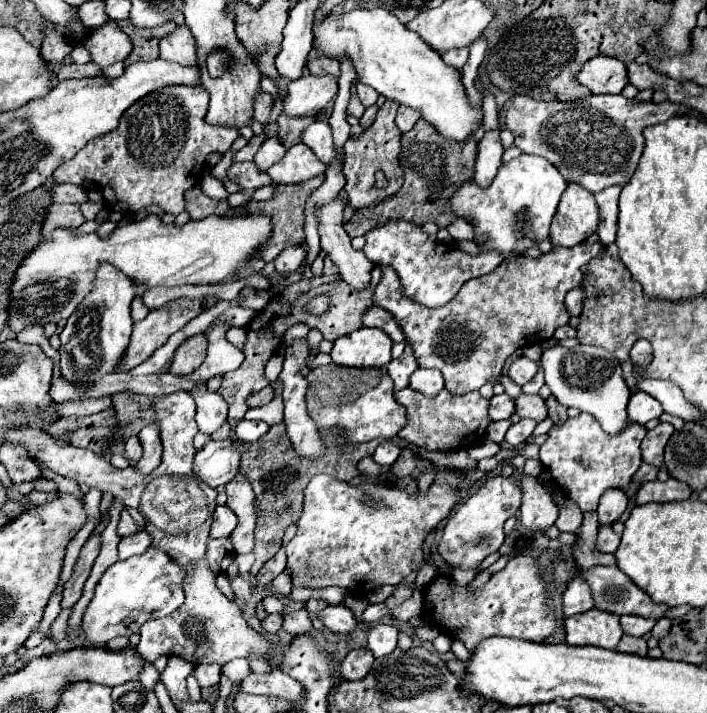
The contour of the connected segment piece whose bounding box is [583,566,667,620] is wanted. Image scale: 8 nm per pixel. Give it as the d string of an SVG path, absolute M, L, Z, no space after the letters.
M591 566L583 572L583 580L589 584L595 608L611 614L635 614L645 618L663 618L667 606L657 606L629 576L617 566Z

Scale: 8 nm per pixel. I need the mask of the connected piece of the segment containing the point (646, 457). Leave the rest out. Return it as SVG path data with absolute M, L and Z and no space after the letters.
M661 422L659 426L655 426L653 430L647 432L647 436L643 438L643 444L641 444L643 462L653 464L657 468L663 466L663 450L665 450L665 444L667 444L669 436L673 434L673 430L675 428L671 424Z

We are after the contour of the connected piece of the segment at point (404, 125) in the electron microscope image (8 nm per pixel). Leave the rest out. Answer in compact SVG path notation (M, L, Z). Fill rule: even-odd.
M399 106L399 110L397 110L397 120L395 120L399 130L409 132L409 130L415 126L417 120L419 120L419 112L417 112L417 110L407 108L407 106Z

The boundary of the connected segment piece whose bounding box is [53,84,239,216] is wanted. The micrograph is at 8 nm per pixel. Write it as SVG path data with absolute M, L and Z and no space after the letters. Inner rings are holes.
M201 84L197 86L163 86L155 92L149 92L145 98L139 98L125 114L121 116L121 126L117 130L111 130L109 134L103 134L99 138L93 138L87 142L83 150L79 150L71 160L63 162L55 172L55 182L71 182L71 184L83 184L83 180L91 180L97 186L101 186L101 194L111 204L111 210L115 212L137 212L149 204L159 204L165 212L179 214L185 210L183 206L183 194L185 190L197 186L201 182L201 174L205 168L205 158L211 152L225 154L235 138L239 136L237 128L229 126L213 126L205 122L209 106L209 94Z

